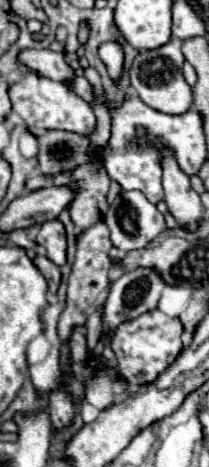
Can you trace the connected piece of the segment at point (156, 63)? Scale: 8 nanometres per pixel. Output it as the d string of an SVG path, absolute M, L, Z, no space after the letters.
M171 38L165 46L159 46L155 50L141 50L137 54L137 58L133 60L131 70L129 70L131 86L135 88L139 98L147 106L151 106L153 110L159 110L159 112L165 112L165 114L183 114L193 104L193 92L183 78L185 58L183 58L183 52L181 52L181 44L183 44L183 40Z

